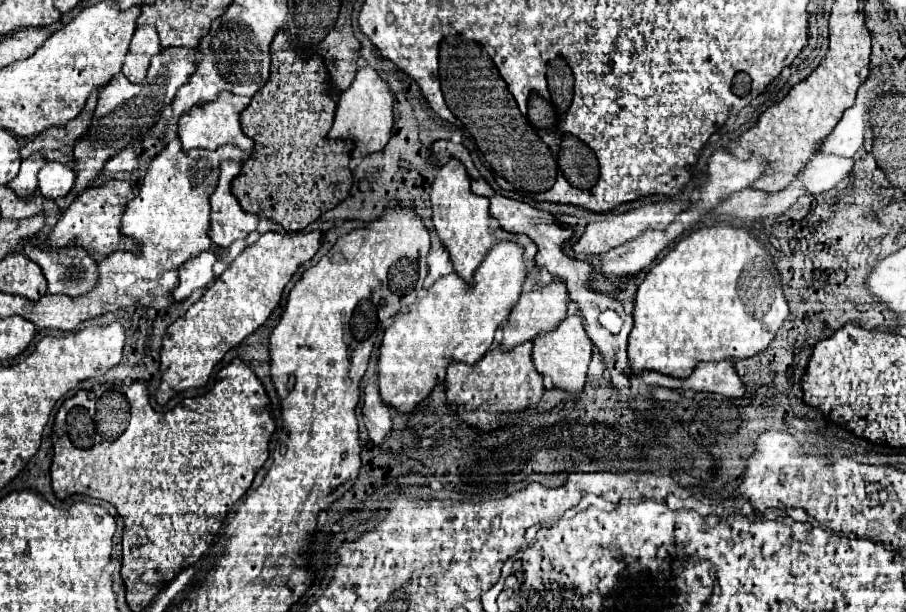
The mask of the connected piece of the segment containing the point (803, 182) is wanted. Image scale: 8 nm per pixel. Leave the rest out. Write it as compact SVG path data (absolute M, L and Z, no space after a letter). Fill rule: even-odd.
M818 154L812 156L804 170L796 176L796 184L800 184L806 194L818 196L822 192L828 192L834 188L840 180L844 180L852 170L854 160L852 158L840 158L840 156L826 156Z

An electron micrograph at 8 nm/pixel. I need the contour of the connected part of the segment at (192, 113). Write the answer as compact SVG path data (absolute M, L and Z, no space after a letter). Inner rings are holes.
M220 92L218 100L206 102L200 106L192 106L192 110L184 112L178 120L178 138L182 140L184 150L192 148L206 148L206 150L216 150L224 144L234 144L242 148L244 152L252 152L254 142L240 130L240 112L250 104L250 98L238 96L232 92Z

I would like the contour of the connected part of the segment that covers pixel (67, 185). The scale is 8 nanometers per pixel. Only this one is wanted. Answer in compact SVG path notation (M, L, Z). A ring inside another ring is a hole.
M48 162L38 174L38 190L44 198L56 200L58 196L66 196L74 188L76 172L60 162Z

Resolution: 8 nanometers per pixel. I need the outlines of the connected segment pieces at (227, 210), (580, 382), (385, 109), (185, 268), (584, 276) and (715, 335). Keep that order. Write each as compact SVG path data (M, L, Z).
M222 162L218 186L210 196L210 238L222 248L228 248L234 240L246 238L258 226L258 216L244 212L230 190L230 184L238 170L238 162Z
M578 314L568 316L566 320L560 322L560 326L554 332L544 334L542 338L532 342L532 362L538 374L550 378L552 386L566 390L570 394L582 392L586 384L586 370L590 360L592 360L592 342L584 332L582 318L578 318Z
M364 66L358 70L354 84L338 96L338 106L336 106L336 116L334 116L334 126L328 132L330 138L340 138L340 140L352 140L352 158L364 158L372 152L382 150L392 134L392 124L394 124L394 94L388 90L388 84L378 76L376 70L370 66Z
M210 250L202 252L198 258L192 258L190 262L184 262L178 270L180 274L178 286L170 292L172 302L184 302L192 296L194 290L206 288L214 280L214 272L212 272L214 262L216 262L216 254Z
M438 140L432 144L430 152L432 152L432 158L434 158L434 152L436 150L448 150L450 156L456 156L464 166L466 166L466 172L472 180L472 192L478 194L478 196L486 196L490 200L490 216L496 218L500 222L500 228L506 230L506 232L512 232L512 234L528 234L528 238L538 246L538 254L534 256L536 260L536 268L546 268L552 278L560 280L566 284L568 290L578 290L578 286L588 286L588 278L590 278L590 272L592 272L592 266L588 262L582 262L582 260L574 260L574 258L568 258L564 252L562 252L562 244L572 236L572 228L570 226L560 226L558 222L552 220L552 214L548 212L542 212L542 210L536 210L524 202L516 202L516 200L510 200L510 198L504 198L500 194L496 194L488 184L486 180L478 174L478 170L474 168L472 164L472 158L468 154L468 150L462 146L462 144L452 144L452 142L446 142L446 140Z
M716 224L716 226L708 226L708 228L700 228L696 232L692 232L690 236L682 238L674 250L670 250L658 264L652 266L652 270L646 274L644 282L638 286L636 298L634 298L634 328L630 332L630 340L628 340L628 360L630 360L630 370L634 374L642 374L646 370L652 372L660 372L666 376L674 376L674 378L688 378L694 370L694 366L698 366L698 362L720 362L726 358L736 358L736 360L744 360L744 358L752 358L758 352L766 350L770 340L776 336L778 328L782 326L782 322L788 316L788 304L786 298L782 294L782 286L780 286L780 276L776 270L776 262L774 258L768 254L768 250L744 228L732 228L726 224Z

